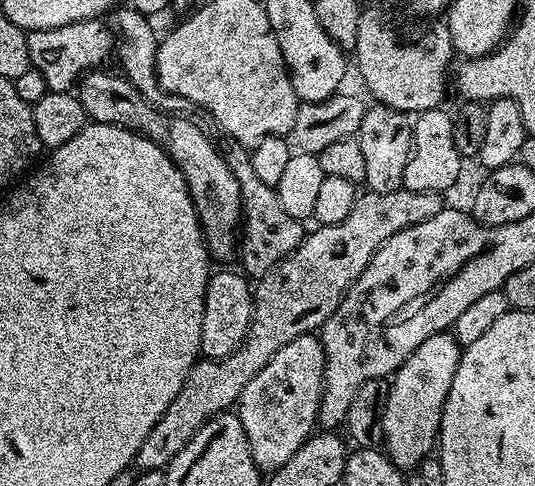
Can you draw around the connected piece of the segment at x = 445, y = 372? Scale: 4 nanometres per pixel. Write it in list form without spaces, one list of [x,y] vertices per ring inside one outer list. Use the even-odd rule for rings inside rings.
[[[454,334],[434,335],[429,341],[421,341],[421,345],[417,345],[412,355],[390,376],[387,400],[381,412],[381,447],[395,467],[418,468],[436,450],[441,417],[460,354],[461,348]]]

